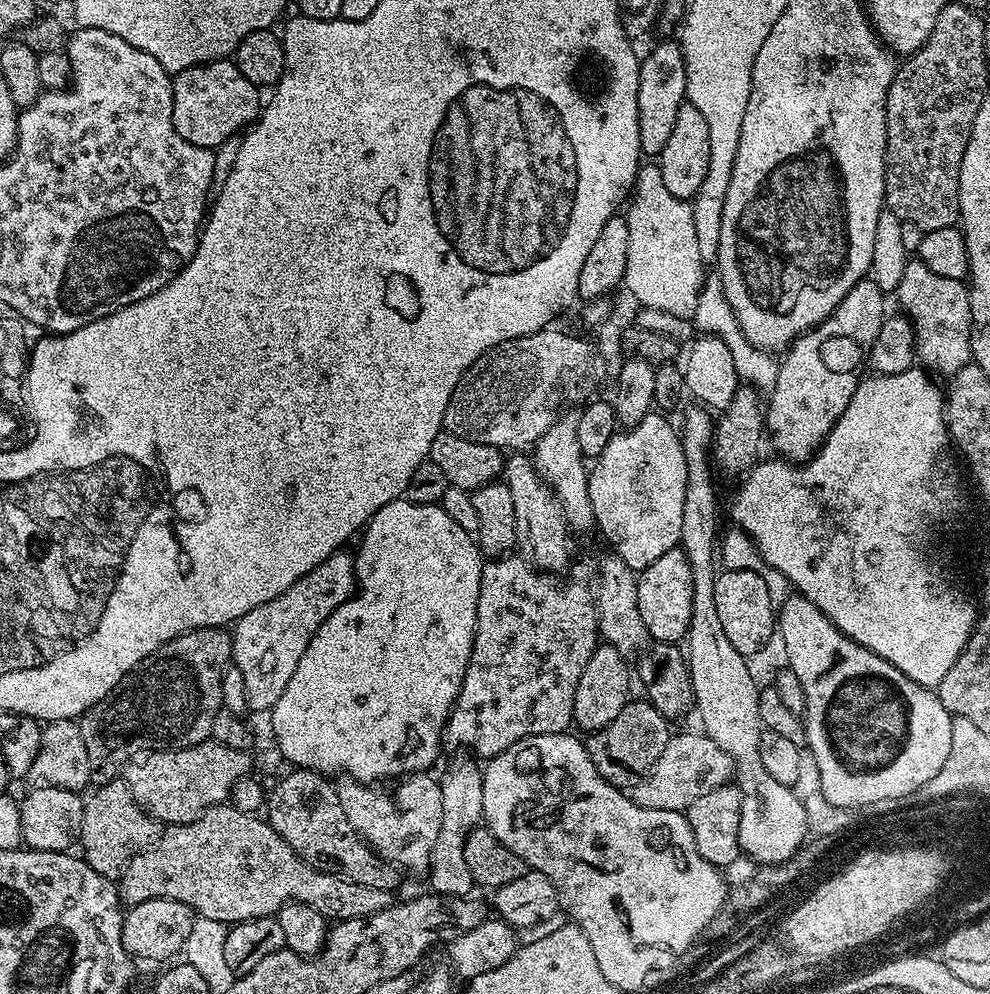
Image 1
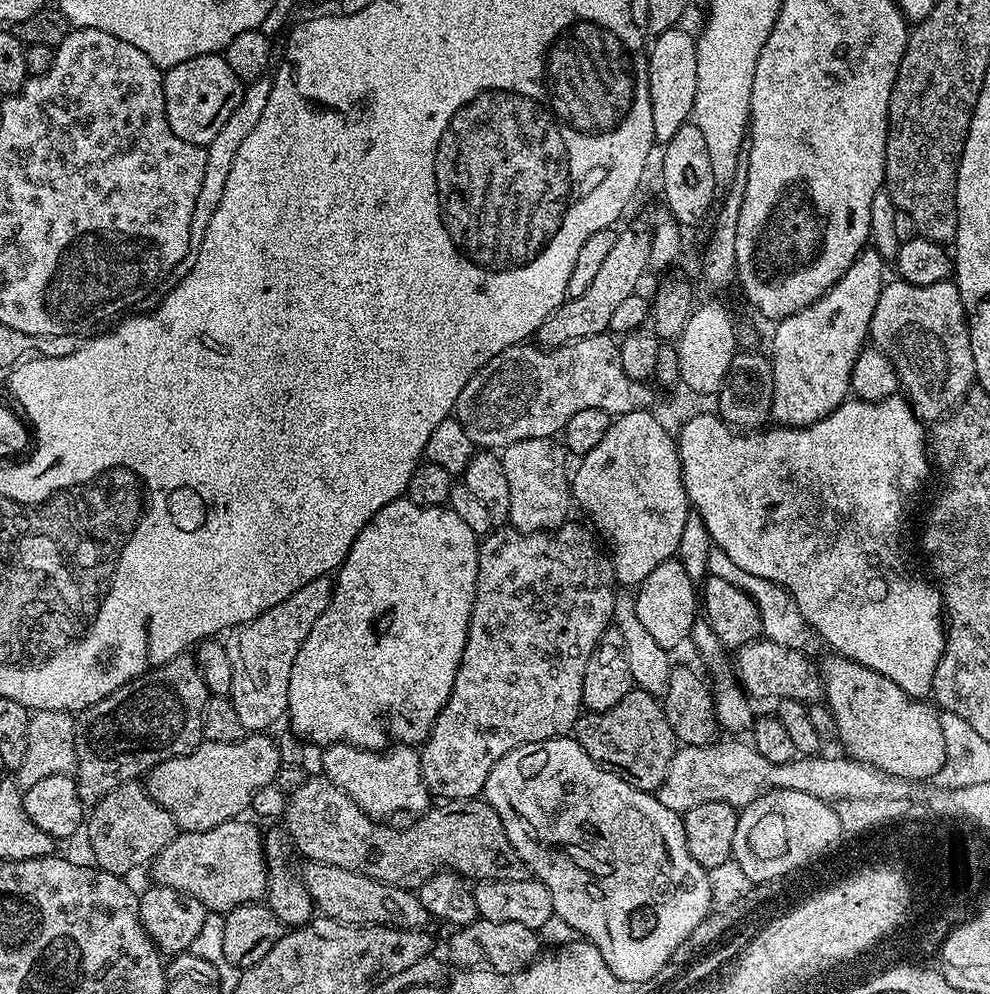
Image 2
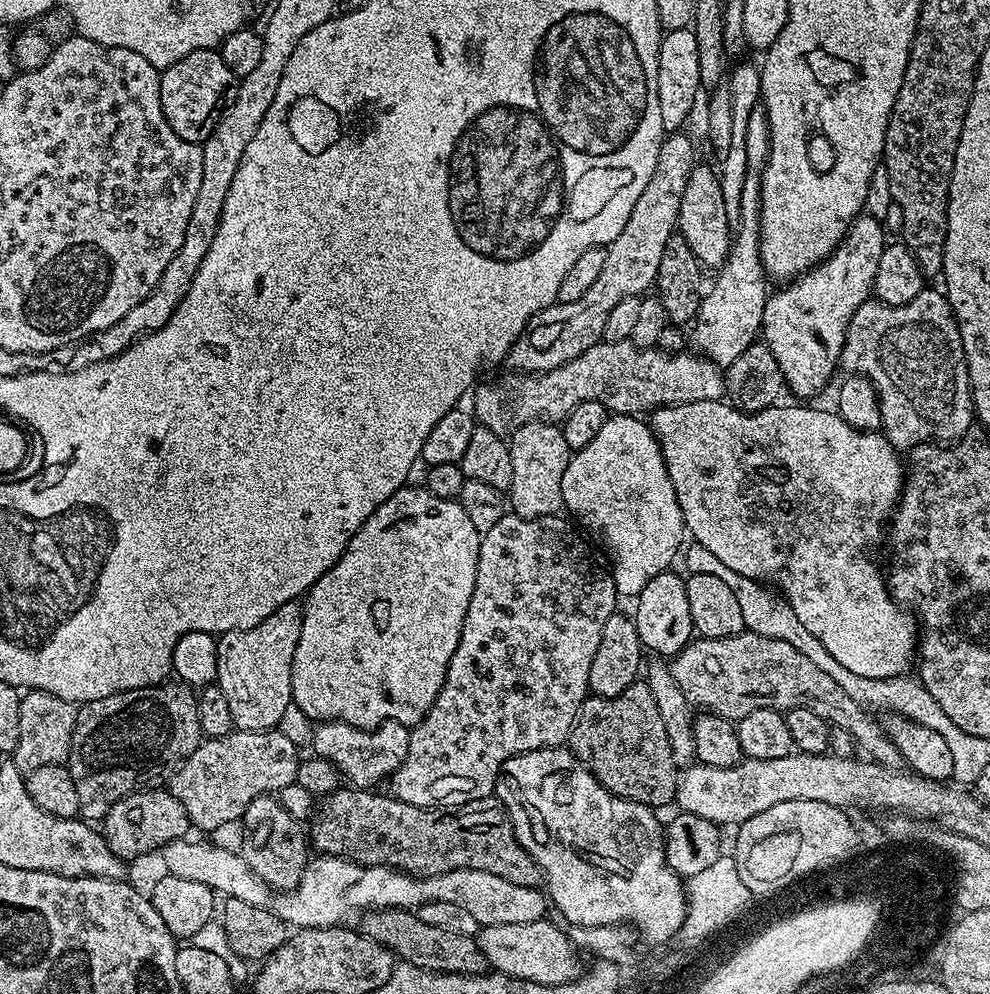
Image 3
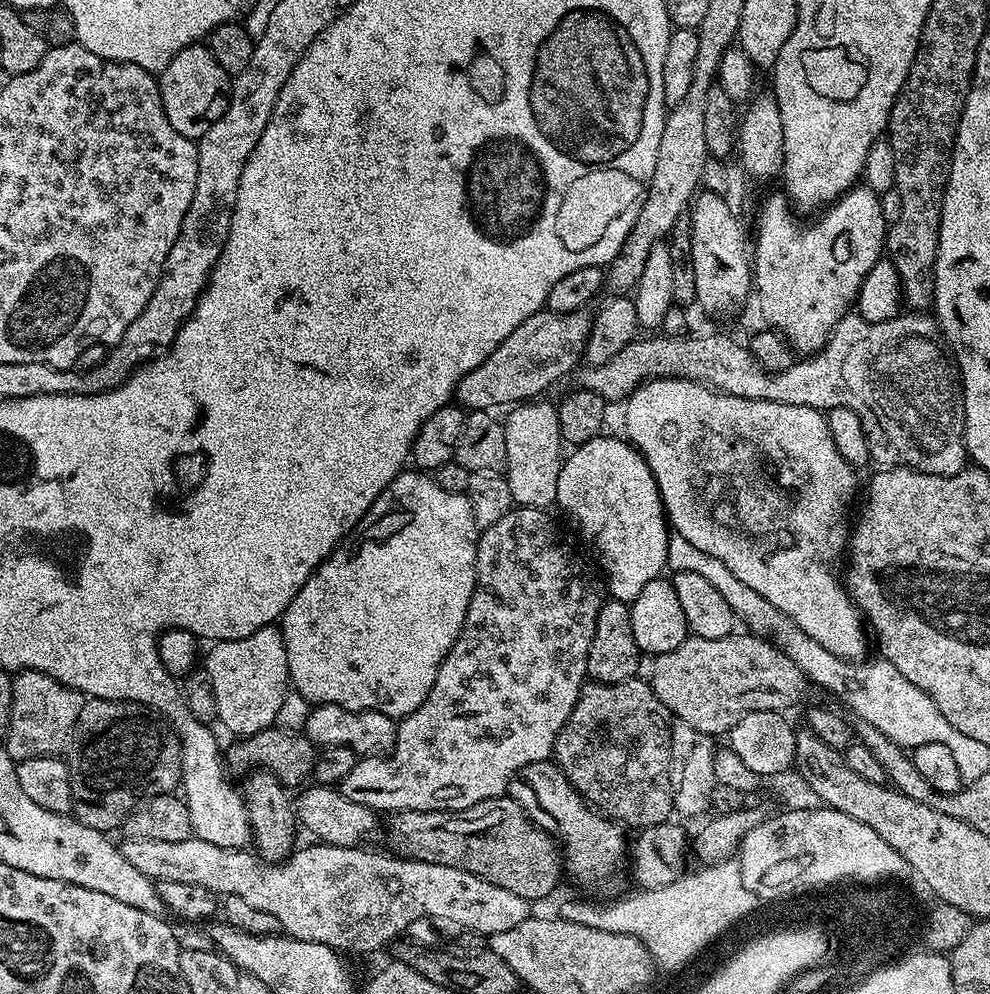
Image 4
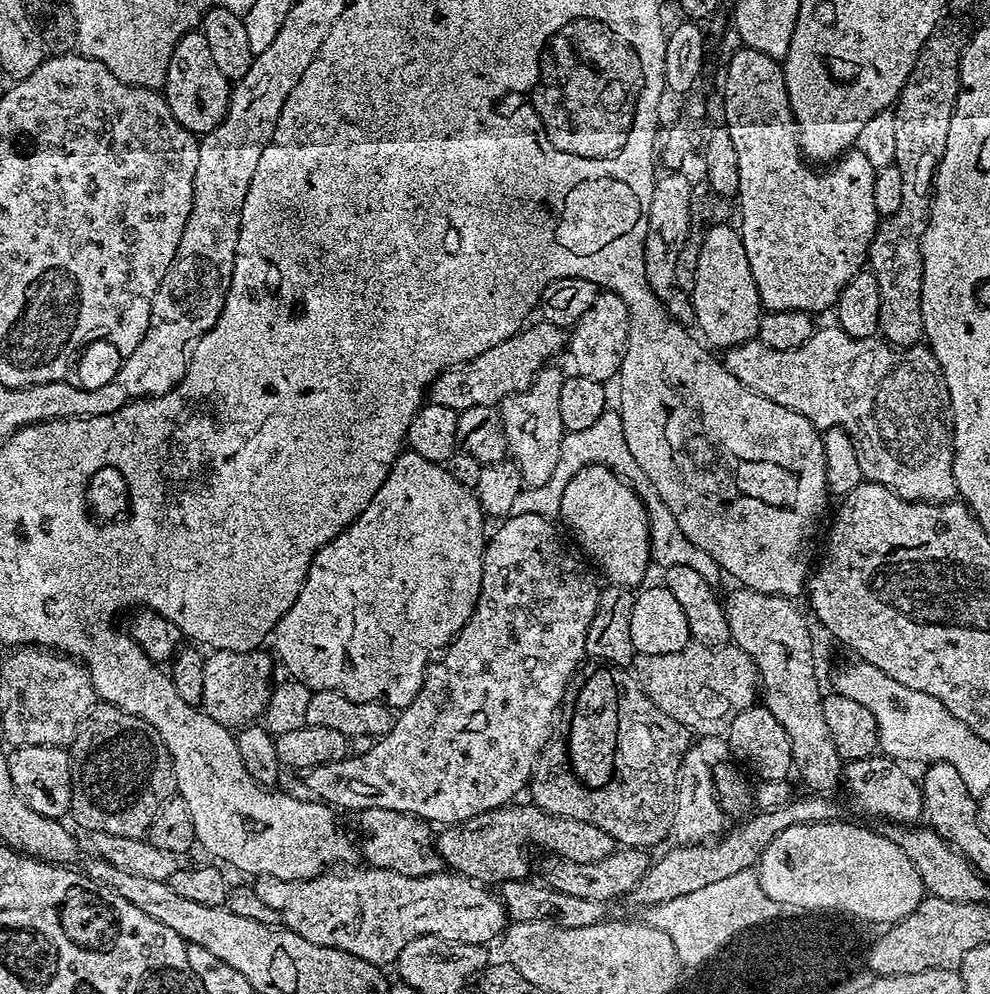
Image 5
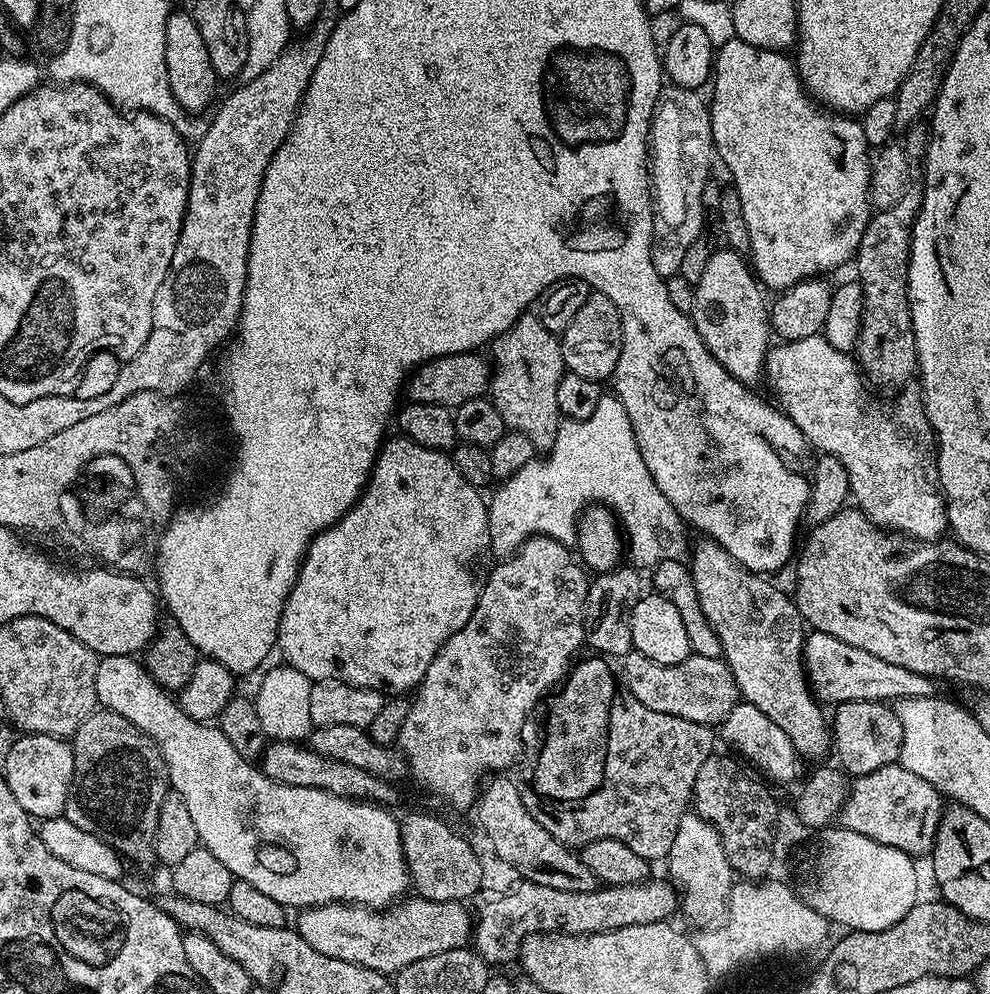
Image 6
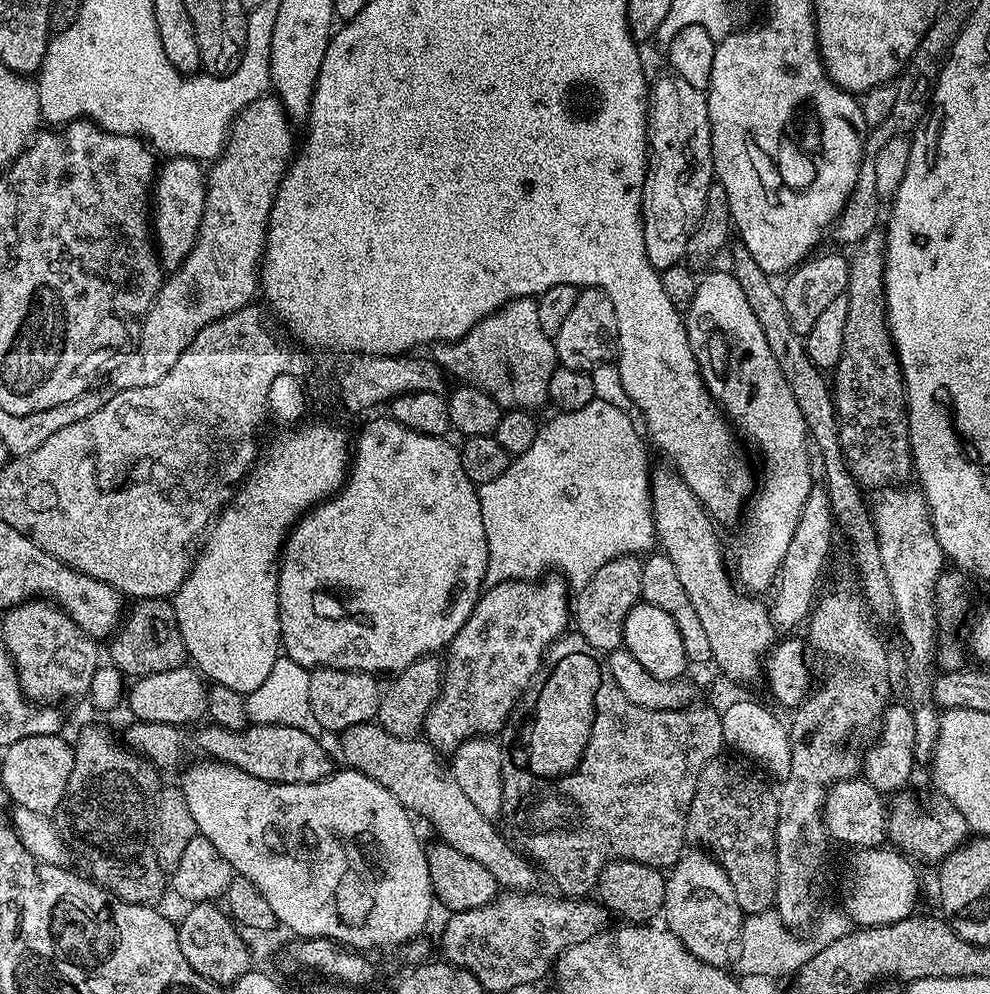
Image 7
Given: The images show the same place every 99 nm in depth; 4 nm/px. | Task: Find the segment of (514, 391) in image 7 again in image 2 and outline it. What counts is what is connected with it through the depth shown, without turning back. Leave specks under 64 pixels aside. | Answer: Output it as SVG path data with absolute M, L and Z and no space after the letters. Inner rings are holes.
M553 437L526 438L503 449L500 461L510 482L510 510L507 523L520 532L550 532L569 519L568 507L574 501L570 491L570 472L564 469L566 449Z

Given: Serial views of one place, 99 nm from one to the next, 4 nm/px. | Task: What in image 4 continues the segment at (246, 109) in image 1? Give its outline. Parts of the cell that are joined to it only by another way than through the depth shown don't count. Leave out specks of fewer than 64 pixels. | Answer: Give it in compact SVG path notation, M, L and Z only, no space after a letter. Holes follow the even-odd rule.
M204 42L186 46L174 54L170 66L159 73L158 83L170 126L174 126L178 134L197 142L203 138L206 130L210 130L210 126L214 126L214 122L218 122L218 118L222 118L222 114L226 114L228 101L232 98L232 80L228 72L218 66L218 58L214 58Z

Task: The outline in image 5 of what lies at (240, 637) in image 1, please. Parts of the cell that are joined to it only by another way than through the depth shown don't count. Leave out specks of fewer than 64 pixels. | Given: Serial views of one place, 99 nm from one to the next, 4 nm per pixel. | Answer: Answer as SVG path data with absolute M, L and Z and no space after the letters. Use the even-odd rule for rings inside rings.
M222 648L209 651L202 674L202 711L229 730L239 730L246 724L259 721L270 702L274 687L274 660L269 653L268 656L264 650L235 652Z

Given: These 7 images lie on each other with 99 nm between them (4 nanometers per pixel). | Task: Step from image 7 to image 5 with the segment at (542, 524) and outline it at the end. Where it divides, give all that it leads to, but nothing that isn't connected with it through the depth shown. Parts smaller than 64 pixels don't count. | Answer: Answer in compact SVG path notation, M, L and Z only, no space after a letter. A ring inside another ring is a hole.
M619 411L604 412L602 418L598 418L598 422L593 422L586 430L565 432L564 441L560 447L558 466L554 466L554 474L550 474L550 482L542 482L542 486L537 488L525 487L524 491L518 494L518 498L514 498L511 515L517 516L523 512L529 512L549 518L555 517L560 510L560 499L562 490L566 490L566 482L570 482L570 478L574 478L578 470L582 470L590 463L606 465L617 476L630 482L639 494L640 501L648 511L650 550L652 551L650 560L655 567L657 564L657 569L663 570L670 566L691 566L693 570L698 570L698 574L702 574L702 578L706 578L706 582L710 582L713 586L719 585L722 569L714 562L714 558L710 558L710 554L706 554L706 550L694 546L694 542L686 539L682 530L678 530L674 514L670 514L670 506L666 506L666 502L658 498L658 490L654 490L646 474L642 474L642 466L634 462L634 454L630 454L630 446L626 446L626 438L622 434L622 418Z

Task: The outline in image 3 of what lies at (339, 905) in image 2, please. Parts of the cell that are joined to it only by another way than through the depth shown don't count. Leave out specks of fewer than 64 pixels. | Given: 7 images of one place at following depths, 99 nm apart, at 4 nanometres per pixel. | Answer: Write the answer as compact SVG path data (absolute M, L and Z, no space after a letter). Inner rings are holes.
M382 908L365 916L368 917L358 924L359 931L379 940L382 946L390 949L392 955L405 964L425 968L427 972L453 972L459 976L478 976L489 971L486 958L473 937L454 934L450 930L438 930L438 926L422 922L415 911Z

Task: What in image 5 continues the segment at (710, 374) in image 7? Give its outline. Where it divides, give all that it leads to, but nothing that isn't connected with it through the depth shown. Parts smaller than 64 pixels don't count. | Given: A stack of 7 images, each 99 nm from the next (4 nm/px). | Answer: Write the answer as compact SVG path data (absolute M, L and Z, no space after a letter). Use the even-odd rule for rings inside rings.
M716 224L705 231L703 238L696 267L696 285L690 293L696 315L695 327L700 328L699 335L709 345L717 344L720 350L727 350L746 343L759 333L760 295L750 274L746 246L742 246L739 231L733 225L731 228L728 224Z

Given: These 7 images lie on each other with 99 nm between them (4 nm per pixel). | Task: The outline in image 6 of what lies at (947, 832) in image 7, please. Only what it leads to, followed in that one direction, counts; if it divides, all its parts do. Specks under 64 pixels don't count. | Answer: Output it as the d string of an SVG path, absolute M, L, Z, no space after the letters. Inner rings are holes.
M897 762L851 781L847 797L839 810L838 824L919 858L932 851L943 809L944 798L940 790Z

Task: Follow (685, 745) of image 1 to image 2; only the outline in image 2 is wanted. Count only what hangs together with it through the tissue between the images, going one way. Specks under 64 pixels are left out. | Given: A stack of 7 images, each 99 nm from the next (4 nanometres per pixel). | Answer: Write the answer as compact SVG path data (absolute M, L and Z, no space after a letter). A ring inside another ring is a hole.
M740 738L724 739L706 746L677 747L670 770L666 770L666 778L658 790L662 806L683 814L694 806L702 806L702 802L726 802L742 810L773 788L802 790L829 802L844 798L874 798L872 782L828 776L828 764L822 764L822 754L800 756L790 762L775 764L770 758L762 758L751 743L744 741L743 744Z

